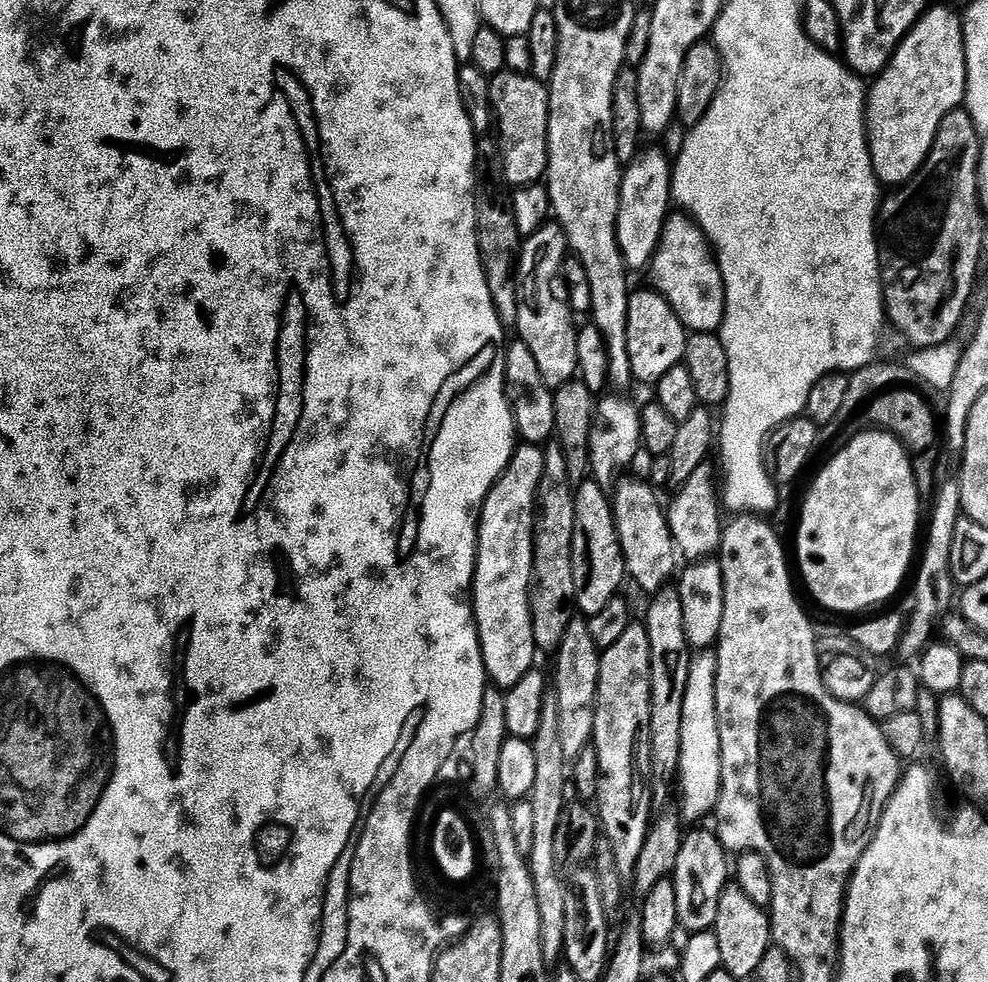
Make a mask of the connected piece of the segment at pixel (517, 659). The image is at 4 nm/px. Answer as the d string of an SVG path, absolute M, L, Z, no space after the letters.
M521 443L513 452L506 470L496 480L496 484L488 492L488 497L484 499L482 507L478 512L478 543L476 545L476 577L472 580L472 603L474 605L474 615L476 617L476 629L480 635L480 649L484 655L484 670L488 673L491 683L500 690L507 690L515 686L520 679L528 672L533 671L536 660L536 648L538 642L532 633L532 602L530 599L530 589L532 587L532 523L536 521L536 491L542 482L544 473L544 448L539 443Z

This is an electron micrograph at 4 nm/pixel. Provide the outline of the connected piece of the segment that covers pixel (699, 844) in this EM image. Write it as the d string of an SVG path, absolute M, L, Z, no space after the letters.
M715 831L709 832L688 832L682 842L682 850L678 854L674 879L674 891L677 894L677 918L681 929L689 928L689 933L706 932L713 927L718 914L719 899L723 890L730 883L730 856L723 844L720 842L719 835Z

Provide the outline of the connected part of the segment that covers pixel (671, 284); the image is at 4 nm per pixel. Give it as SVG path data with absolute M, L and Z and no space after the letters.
M687 214L679 215L669 215L664 221L664 230L650 263L651 287L664 296L666 302L670 302L674 314L678 314L685 329L719 333L726 302L720 263L716 261L708 237L700 229L700 225Z

